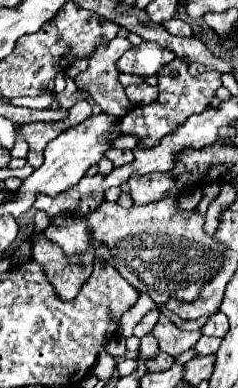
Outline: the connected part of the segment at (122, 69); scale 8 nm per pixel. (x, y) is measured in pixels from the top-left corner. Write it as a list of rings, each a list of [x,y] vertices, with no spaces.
[[[141,43],[139,47],[131,47],[117,61],[117,69],[119,69],[119,73],[153,77],[153,75],[159,73],[159,69],[163,65],[171,63],[173,59],[175,59],[175,55],[171,51],[157,47],[157,43]]]

